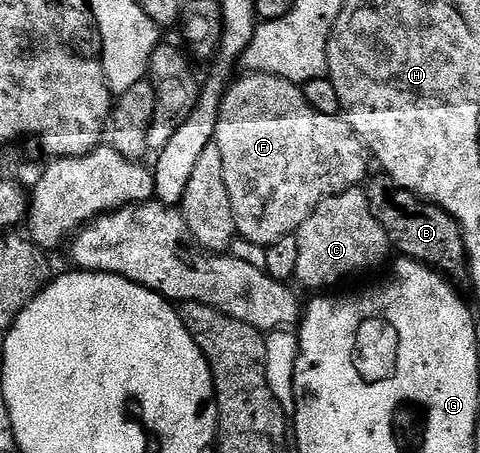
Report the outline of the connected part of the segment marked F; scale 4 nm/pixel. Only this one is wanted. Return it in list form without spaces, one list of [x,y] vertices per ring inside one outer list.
[[[267,72],[243,74],[243,77],[239,81],[237,80],[228,87],[227,94],[223,97],[223,104],[220,106],[219,121],[217,122],[213,143],[221,150],[221,162],[225,166],[225,186],[229,190],[229,198],[233,206],[236,233],[242,239],[253,242],[254,244],[270,246],[276,244],[281,238],[296,235],[299,227],[311,217],[311,213],[317,210],[317,206],[323,200],[327,200],[330,196],[339,196],[342,192],[347,192],[351,188],[360,187],[364,183],[362,180],[367,176],[369,153],[363,141],[351,129],[346,119],[340,118],[339,116],[321,114],[320,111],[315,110],[306,100],[306,94],[300,85],[289,82],[280,76],[271,76]]]

